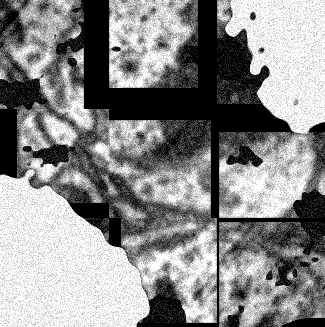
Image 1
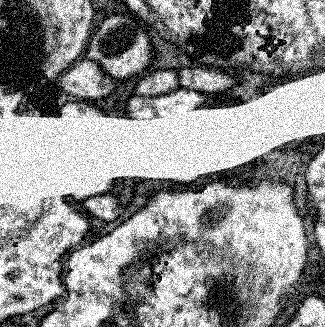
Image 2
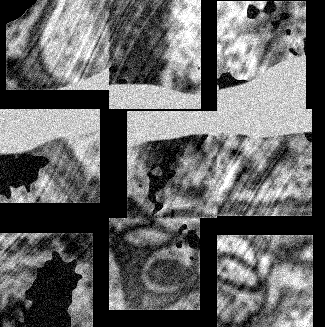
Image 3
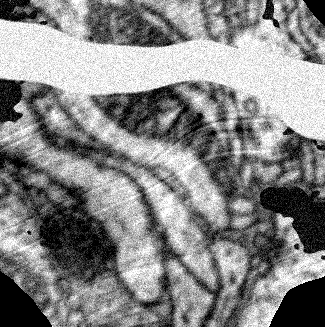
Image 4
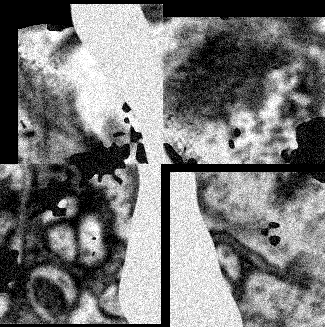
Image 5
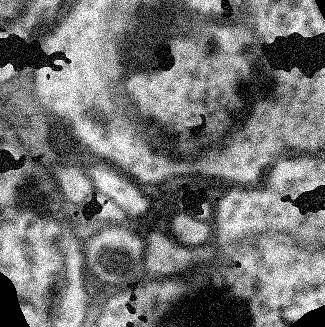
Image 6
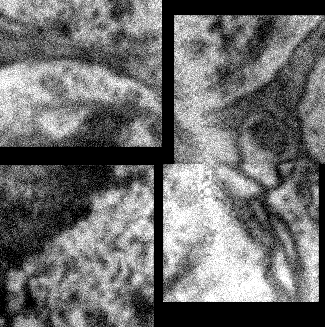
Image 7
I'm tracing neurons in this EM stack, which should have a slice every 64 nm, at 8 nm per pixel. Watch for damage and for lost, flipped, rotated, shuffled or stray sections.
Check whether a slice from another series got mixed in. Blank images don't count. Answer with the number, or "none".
4

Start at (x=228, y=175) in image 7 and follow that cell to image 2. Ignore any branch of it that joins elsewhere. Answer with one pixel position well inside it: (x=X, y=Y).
(x=107, y=208)

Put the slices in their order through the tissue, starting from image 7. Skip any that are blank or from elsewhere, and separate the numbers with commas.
7, 3, 1, 5, 6, 2

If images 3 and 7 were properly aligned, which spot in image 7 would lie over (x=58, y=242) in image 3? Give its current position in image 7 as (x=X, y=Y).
(x=127, y=26)

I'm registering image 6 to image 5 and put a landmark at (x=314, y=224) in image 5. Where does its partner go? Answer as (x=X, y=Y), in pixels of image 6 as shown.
(x=301, y=121)

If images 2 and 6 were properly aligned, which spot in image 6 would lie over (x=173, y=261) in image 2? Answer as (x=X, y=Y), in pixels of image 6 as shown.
(x=167, y=115)

